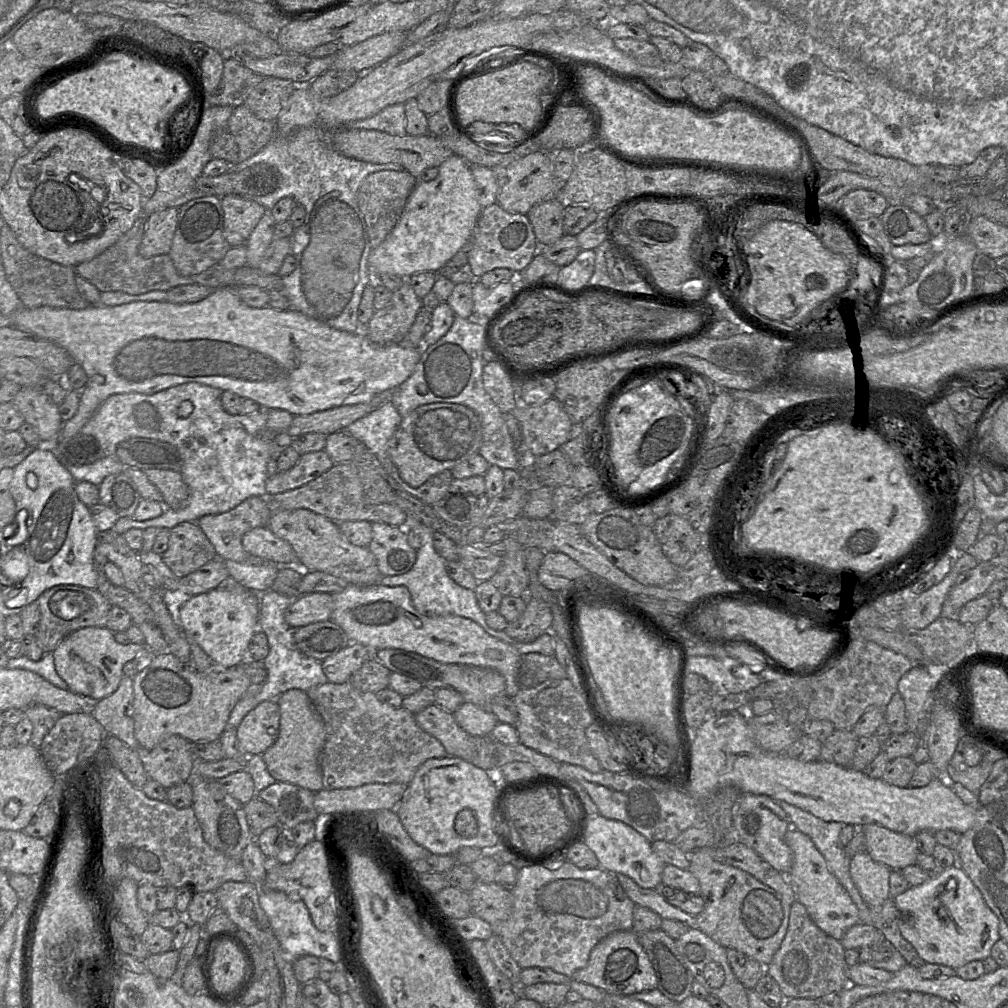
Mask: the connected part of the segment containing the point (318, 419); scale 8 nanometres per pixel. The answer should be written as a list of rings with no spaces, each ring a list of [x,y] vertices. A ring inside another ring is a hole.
[[[389,389],[375,395],[370,402],[365,404],[340,406],[309,415],[295,416],[286,433],[294,438],[307,433],[329,435],[344,430],[359,418],[391,402],[392,396],[393,389]]]

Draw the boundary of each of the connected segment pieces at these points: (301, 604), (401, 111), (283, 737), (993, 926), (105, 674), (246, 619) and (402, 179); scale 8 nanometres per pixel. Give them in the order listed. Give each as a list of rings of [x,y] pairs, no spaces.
[[[312,592],[294,599],[285,612],[286,623],[299,628],[314,622],[331,620],[332,594]]]
[[[405,103],[387,106],[370,118],[351,121],[344,127],[353,129],[378,130],[386,132],[390,135],[405,136],[407,135]]]
[[[289,689],[276,699],[280,708],[280,732],[276,742],[263,754],[271,776],[313,792],[323,789],[320,754],[326,740],[324,722],[306,691]]]
[[[958,864],[941,871],[937,876],[918,886],[909,887],[894,897],[893,901],[900,913],[906,913],[898,914],[901,934],[927,963],[957,969],[974,960],[982,961],[991,956],[993,945],[1001,938],[997,916],[986,904],[980,890]]]
[[[85,627],[67,635],[52,654],[56,672],[66,682],[70,691],[80,696],[101,700],[118,688],[124,675],[124,664],[145,648],[147,648],[145,643],[129,642],[126,645],[117,643],[113,632],[106,627]]]
[[[242,586],[214,588],[191,596],[180,608],[179,627],[217,667],[235,667],[247,658],[247,648],[258,630],[260,594]]]
[[[383,170],[369,174],[357,190],[357,204],[364,216],[371,248],[379,246],[398,223],[418,179],[406,170]]]

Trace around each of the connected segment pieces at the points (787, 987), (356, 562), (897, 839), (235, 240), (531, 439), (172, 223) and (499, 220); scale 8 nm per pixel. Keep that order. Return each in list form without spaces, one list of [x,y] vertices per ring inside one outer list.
[[[798,900],[791,904],[786,935],[765,967],[779,985],[785,999],[819,999],[832,992],[840,993],[849,984],[849,966],[845,960],[845,948],[837,940],[822,931],[810,918],[804,905]]]
[[[308,509],[273,512],[267,528],[291,545],[297,565],[304,572],[321,571],[342,578],[349,585],[362,586],[378,584],[383,577],[373,553],[367,547],[351,544],[339,530],[338,523],[323,515]]]
[[[875,823],[858,828],[864,833],[866,852],[873,860],[899,871],[916,864],[919,850],[913,836],[892,831]]]
[[[239,195],[221,197],[223,232],[230,247],[246,244],[266,209],[252,199]]]
[[[554,397],[536,406],[518,405],[511,413],[520,426],[524,443],[532,457],[539,457],[558,449],[569,439],[572,422]]]
[[[169,207],[147,217],[146,229],[139,246],[145,258],[168,254],[176,230],[178,208]]]
[[[494,203],[481,209],[470,237],[468,264],[477,279],[497,268],[507,268],[517,275],[529,265],[539,250],[540,245],[527,214],[509,213]]]

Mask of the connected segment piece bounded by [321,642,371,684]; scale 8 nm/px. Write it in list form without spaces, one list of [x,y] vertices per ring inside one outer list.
[[[351,642],[336,654],[321,661],[328,681],[344,683],[371,657],[371,650],[363,644]]]

